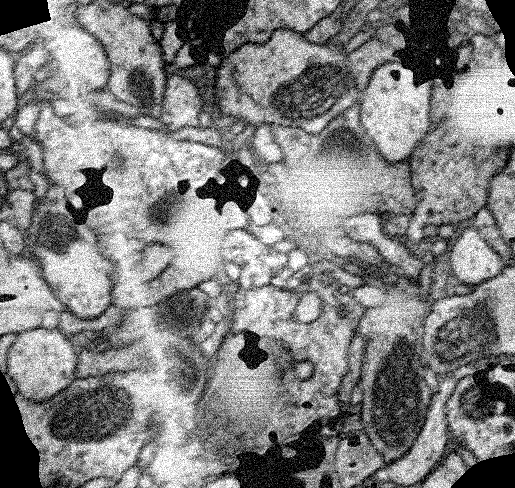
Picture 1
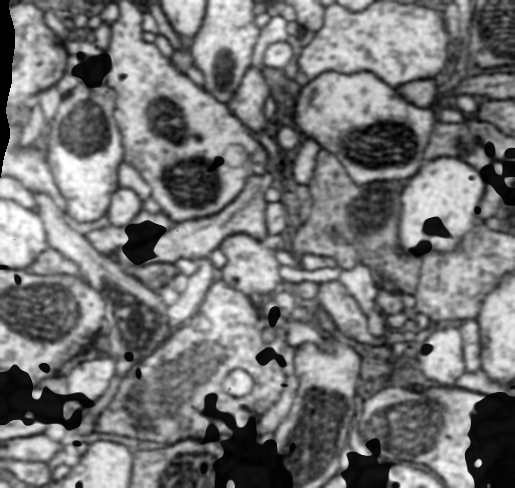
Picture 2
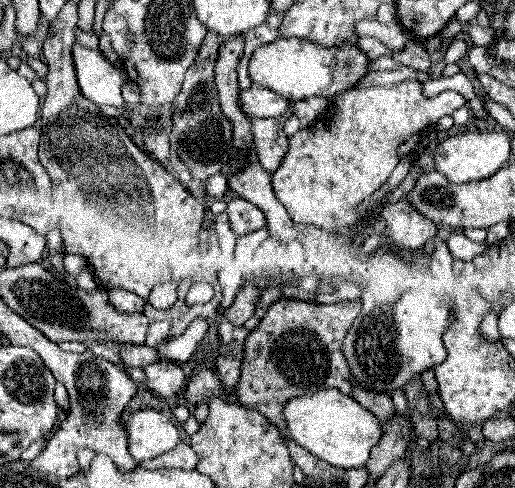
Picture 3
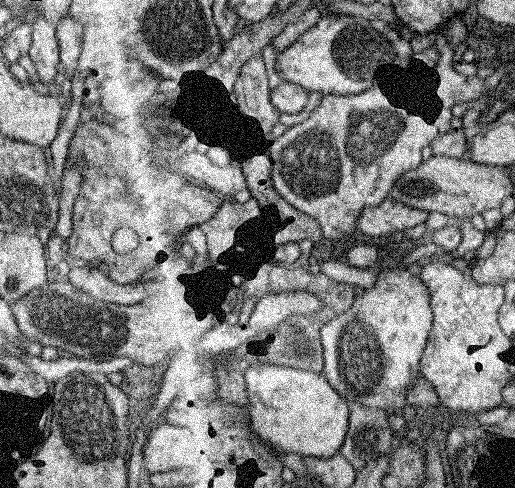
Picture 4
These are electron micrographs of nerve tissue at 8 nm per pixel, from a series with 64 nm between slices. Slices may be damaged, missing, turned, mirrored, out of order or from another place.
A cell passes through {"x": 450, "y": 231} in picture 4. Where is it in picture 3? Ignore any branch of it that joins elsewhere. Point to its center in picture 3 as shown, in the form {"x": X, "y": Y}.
{"x": 442, "y": 263}

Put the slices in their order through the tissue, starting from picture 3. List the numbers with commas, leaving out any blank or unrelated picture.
3, 1, 2, 4

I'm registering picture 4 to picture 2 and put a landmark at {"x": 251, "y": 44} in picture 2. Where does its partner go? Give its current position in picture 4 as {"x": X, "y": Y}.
{"x": 454, "y": 214}

